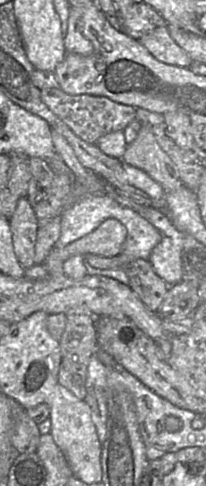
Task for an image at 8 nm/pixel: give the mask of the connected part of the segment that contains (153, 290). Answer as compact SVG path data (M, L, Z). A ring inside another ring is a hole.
M120 254L113 257L98 255L85 255L84 257L94 268L121 268L128 277L128 286L149 310L157 312L169 285L156 274L148 260L135 259L129 261Z

